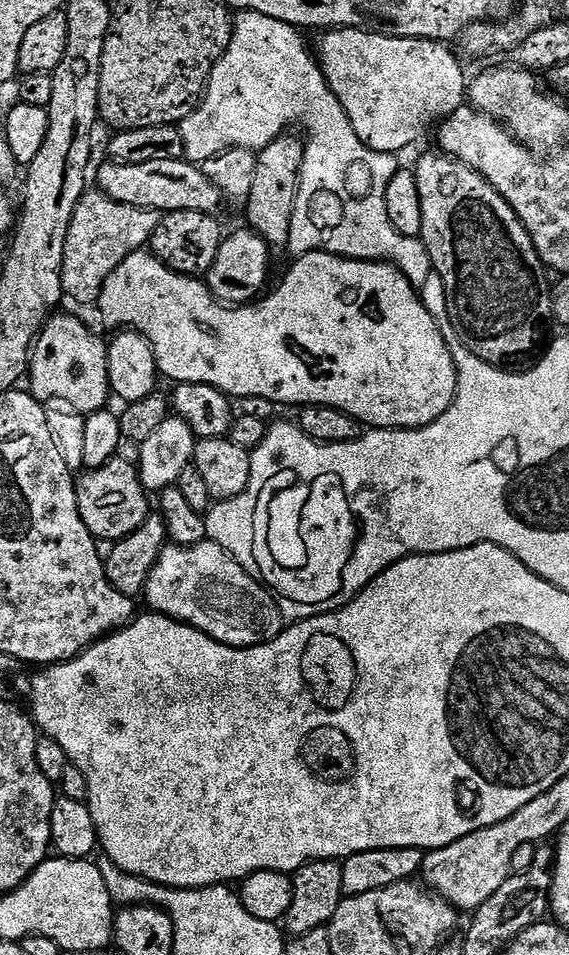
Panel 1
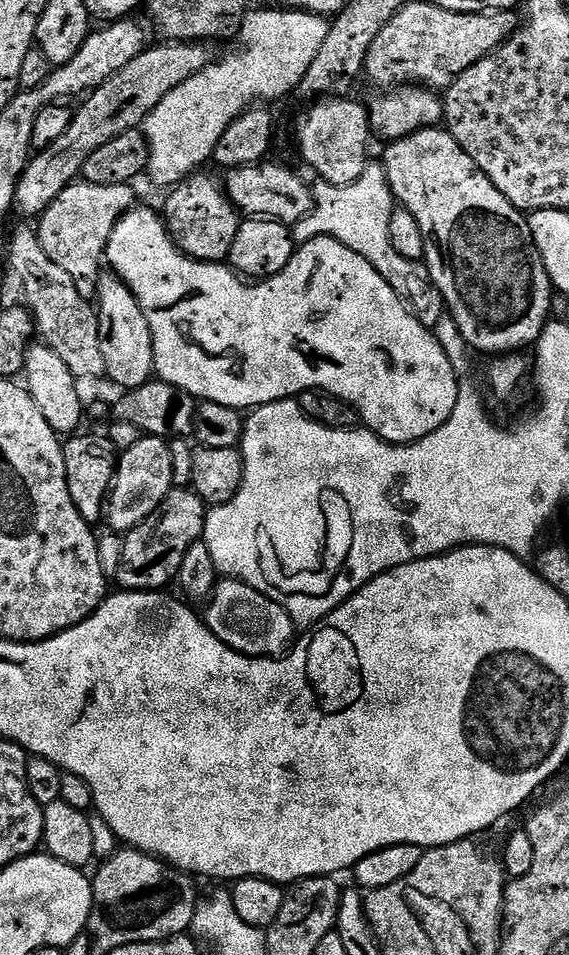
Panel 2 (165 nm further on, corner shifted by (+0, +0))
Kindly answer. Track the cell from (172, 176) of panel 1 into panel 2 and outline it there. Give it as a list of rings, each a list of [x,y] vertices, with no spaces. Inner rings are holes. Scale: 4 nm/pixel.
[[[248,164],[244,168],[229,168],[226,191],[228,201],[236,207],[237,212],[248,218],[277,220],[279,224],[295,226],[299,220],[305,220],[312,214],[314,192],[292,168],[284,164]]]

